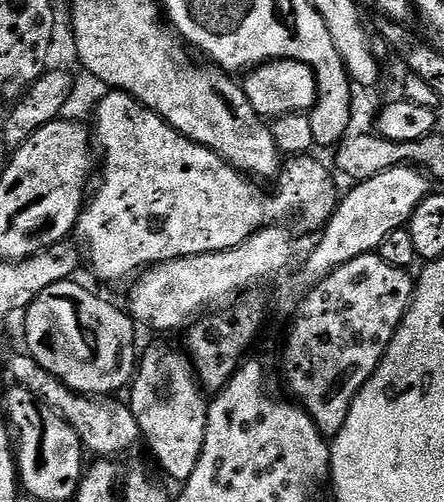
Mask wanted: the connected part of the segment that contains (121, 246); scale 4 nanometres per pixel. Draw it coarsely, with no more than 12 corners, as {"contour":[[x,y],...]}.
{"contour":[[109,92],[75,227],[105,282],[317,232],[337,186],[293,156],[256,181]]}

